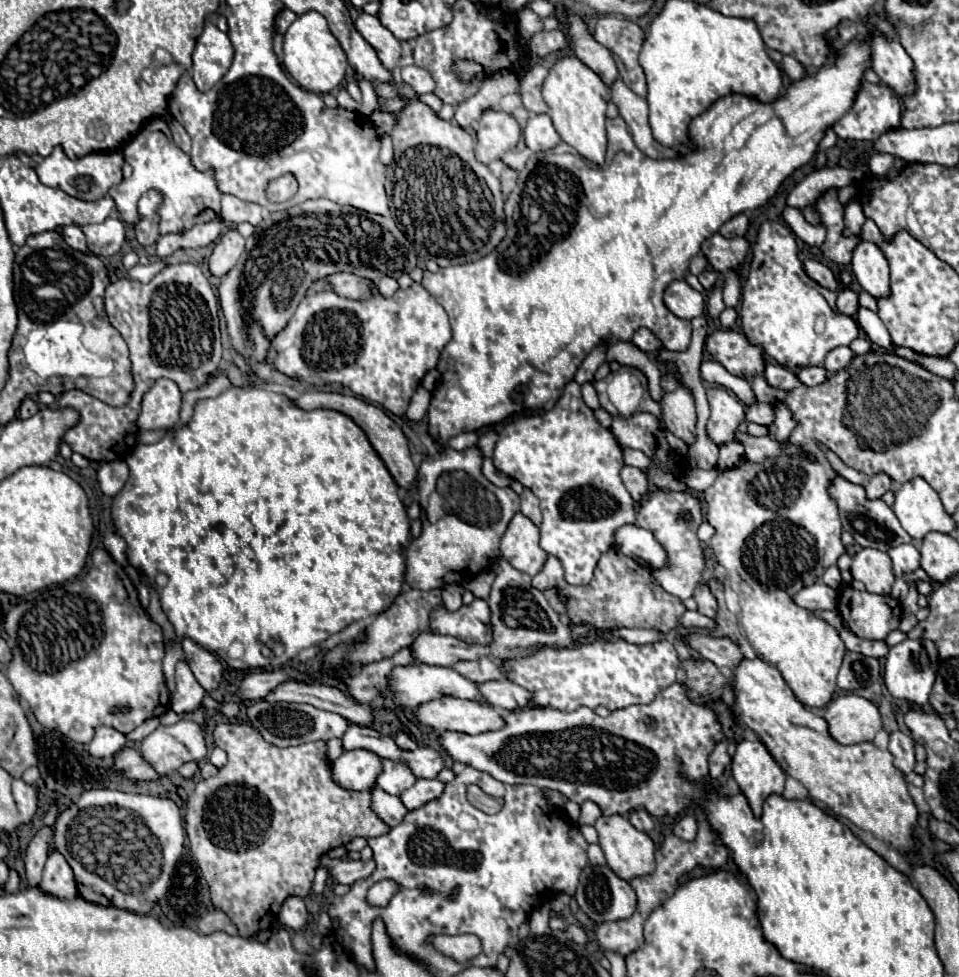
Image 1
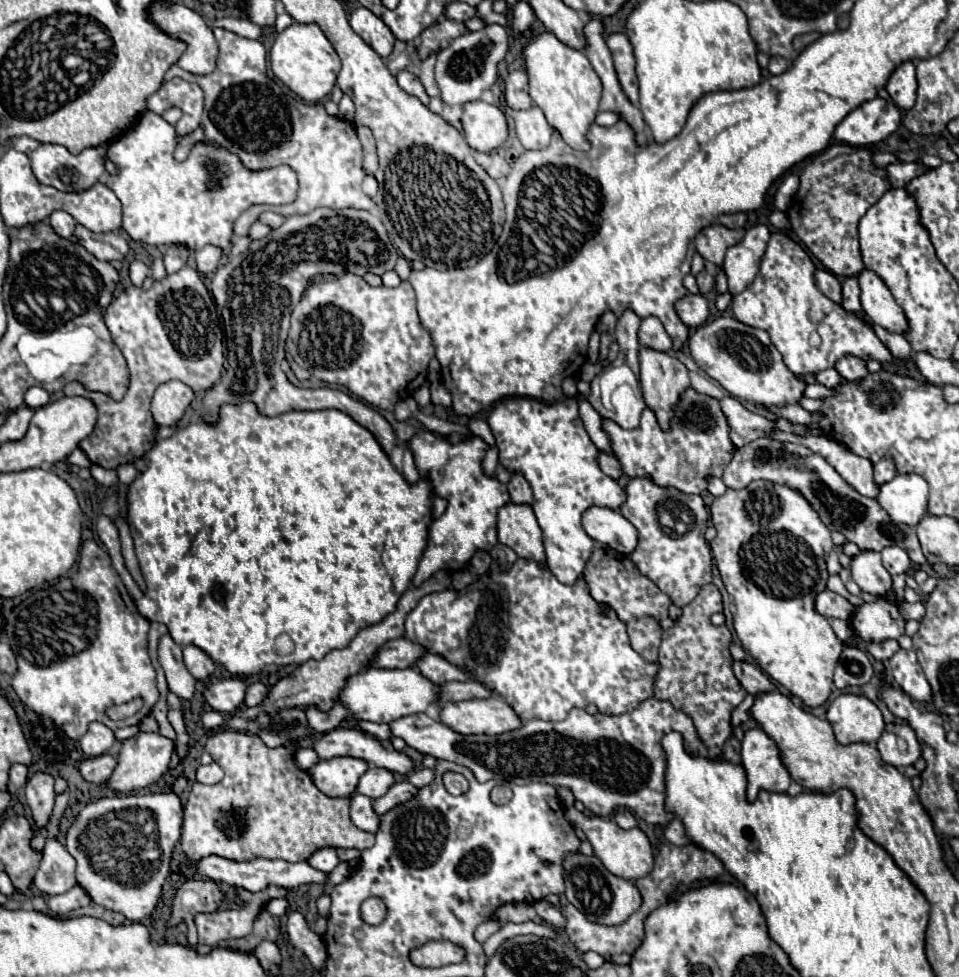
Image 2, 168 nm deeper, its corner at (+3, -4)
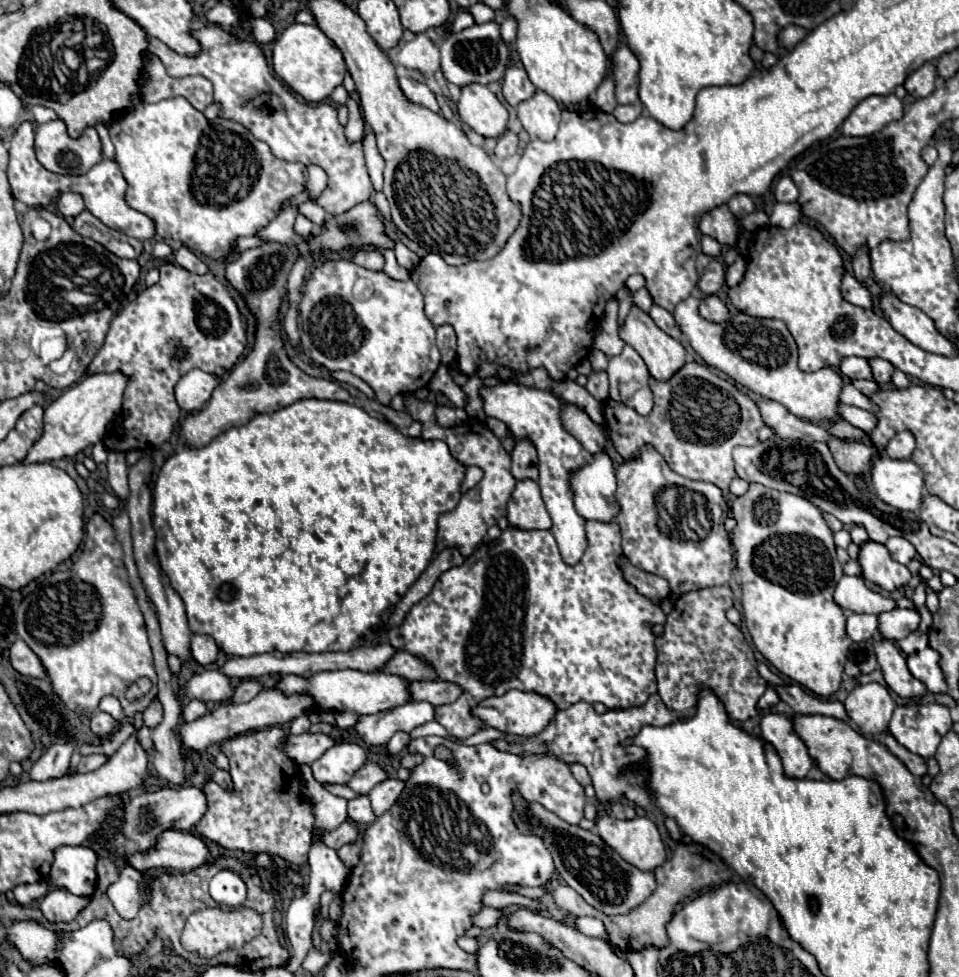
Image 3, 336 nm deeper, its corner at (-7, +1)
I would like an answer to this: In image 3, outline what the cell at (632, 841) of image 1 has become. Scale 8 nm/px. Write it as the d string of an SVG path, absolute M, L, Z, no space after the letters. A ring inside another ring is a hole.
M604 815L598 817L596 829L606 845L620 853L624 861L642 871L652 871L666 861L666 849L660 833L648 817L620 821L616 817Z

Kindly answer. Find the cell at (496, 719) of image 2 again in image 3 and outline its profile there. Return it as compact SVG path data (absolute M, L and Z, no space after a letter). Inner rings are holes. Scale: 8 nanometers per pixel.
M510 689L508 693L504 693L502 697L490 697L488 701L482 701L476 709L474 709L476 717L480 717L488 727L494 727L498 731L504 733L514 733L514 735L524 735L524 737L532 737L544 731L544 727L554 719L554 715L558 713L558 707L540 693L524 693L518 689Z

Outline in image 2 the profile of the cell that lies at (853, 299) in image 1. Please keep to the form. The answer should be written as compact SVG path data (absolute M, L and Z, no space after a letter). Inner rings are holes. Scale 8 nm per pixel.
M854 276L846 278L842 284L842 308L848 312L854 312L854 314L858 314L862 310L860 288L858 288L858 280Z

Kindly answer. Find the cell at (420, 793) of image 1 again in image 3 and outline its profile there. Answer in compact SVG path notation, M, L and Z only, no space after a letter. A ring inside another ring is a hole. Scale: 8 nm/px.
M386 779L386 781L378 783L378 785L366 795L366 797L370 799L370 803L372 803L374 815L380 817L382 813L386 813L386 811L394 805L394 801L396 801L396 797L400 795L402 789L404 789L404 781L398 781L398 779Z

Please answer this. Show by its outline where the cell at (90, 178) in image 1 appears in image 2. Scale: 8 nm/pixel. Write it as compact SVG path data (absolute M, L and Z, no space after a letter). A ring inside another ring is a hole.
M40 144L32 154L30 154L30 162L32 162L32 172L38 178L38 182L46 184L46 186L54 186L56 190L62 192L84 192L88 188L92 188L102 174L106 172L104 162L108 160L106 156L106 148L86 148L80 154L70 154L64 146L58 144Z

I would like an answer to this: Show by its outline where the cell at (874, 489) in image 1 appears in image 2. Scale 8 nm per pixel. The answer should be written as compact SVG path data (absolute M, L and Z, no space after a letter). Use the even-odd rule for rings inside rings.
M882 458L880 462L874 464L874 482L876 482L878 486L890 482L894 476L896 476L896 470L894 470L894 462L892 462L892 460Z

